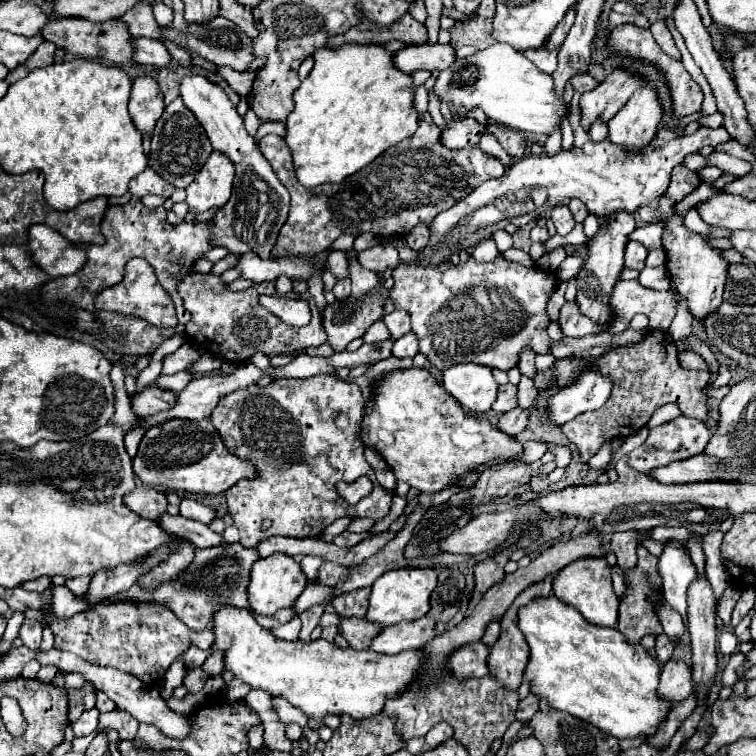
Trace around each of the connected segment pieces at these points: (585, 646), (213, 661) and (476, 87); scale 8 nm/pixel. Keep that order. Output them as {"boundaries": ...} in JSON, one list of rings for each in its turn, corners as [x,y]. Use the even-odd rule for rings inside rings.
{"boundaries":[[[[537,597],[519,609],[517,625],[529,643],[529,663],[523,671],[523,681],[531,685],[531,693],[537,699],[545,699],[551,709],[579,717],[601,731],[625,739],[637,735],[653,735],[657,725],[665,719],[671,703],[659,699],[655,689],[659,683],[659,663],[641,645],[629,645],[617,629],[597,627],[587,623],[571,605],[559,601],[557,597]]],[[[215,653],[211,655],[205,663],[203,663],[203,671],[207,677],[217,677],[223,673],[223,655],[221,653]]],[[[495,43],[471,57],[457,57],[453,69],[439,71],[433,91],[443,105],[451,105],[451,113],[457,113],[459,109],[465,109],[467,113],[471,109],[481,109],[497,125],[537,135],[547,135],[555,127],[561,127],[561,119],[567,111],[563,97],[555,97],[553,93],[551,75],[541,73],[523,53],[503,43]],[[461,69],[467,69],[469,81],[457,81],[459,85],[455,85],[453,77]]]]}

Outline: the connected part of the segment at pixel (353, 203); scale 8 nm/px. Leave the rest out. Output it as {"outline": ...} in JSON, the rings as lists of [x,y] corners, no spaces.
{"outline":[[[419,121],[419,129],[413,137],[401,141],[399,145],[387,149],[383,155],[379,155],[375,161],[371,161],[365,169],[357,171],[355,175],[347,177],[341,183],[325,183],[321,187],[307,189],[303,187],[293,171],[291,153],[285,145],[285,141],[277,135],[265,135],[259,139],[259,149],[265,155],[265,159],[275,169],[279,181],[289,189],[291,193],[291,209],[285,225],[281,227],[279,239],[271,251],[273,257],[285,257],[285,255],[297,255],[297,253],[321,253],[333,245],[333,241],[341,235],[361,235],[361,233],[375,233],[375,235],[407,235],[417,223],[431,223],[431,219],[449,209],[453,203],[461,197],[461,187],[477,187],[487,179],[503,177],[505,167],[491,155],[485,155],[481,149],[465,149],[465,151],[451,151],[439,141],[441,131],[431,123]]]}

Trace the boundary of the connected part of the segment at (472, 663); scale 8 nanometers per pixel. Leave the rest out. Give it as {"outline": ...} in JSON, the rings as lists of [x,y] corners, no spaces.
{"outline":[[[481,641],[469,643],[449,657],[449,669],[455,673],[457,679],[483,677],[487,675],[487,655],[489,647],[485,647]]]}

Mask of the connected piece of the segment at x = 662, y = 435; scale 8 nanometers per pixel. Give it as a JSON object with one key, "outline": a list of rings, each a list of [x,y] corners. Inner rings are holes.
{"outline":[[[685,415],[675,418],[665,425],[660,425],[649,431],[647,441],[637,447],[635,451],[629,453],[629,467],[637,469],[639,473],[651,473],[651,469],[669,465],[671,461],[681,461],[681,459],[689,459],[693,455],[699,455],[703,451],[703,447],[707,445],[709,437],[713,433],[703,425],[703,421],[699,419],[689,419]]]}

